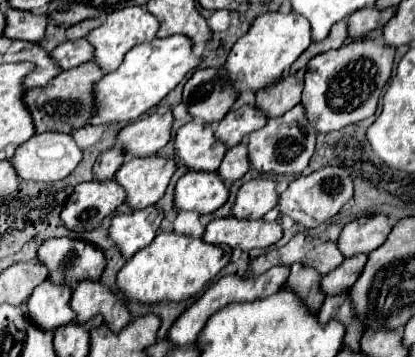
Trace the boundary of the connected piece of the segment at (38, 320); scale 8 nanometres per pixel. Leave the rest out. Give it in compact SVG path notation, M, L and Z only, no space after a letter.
M41 282L29 296L29 318L41 330L55 330L73 322L73 310L69 308L69 286L55 286L51 282Z

